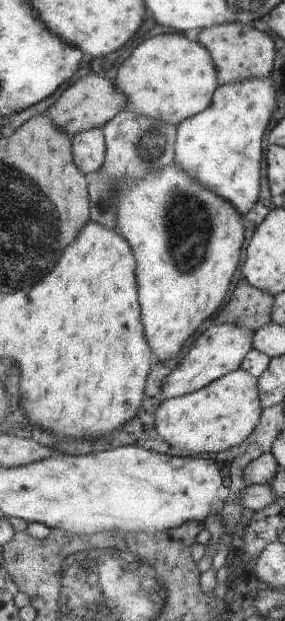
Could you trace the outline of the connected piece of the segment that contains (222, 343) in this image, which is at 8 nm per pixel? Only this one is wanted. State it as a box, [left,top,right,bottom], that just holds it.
[163,323,256,399]

